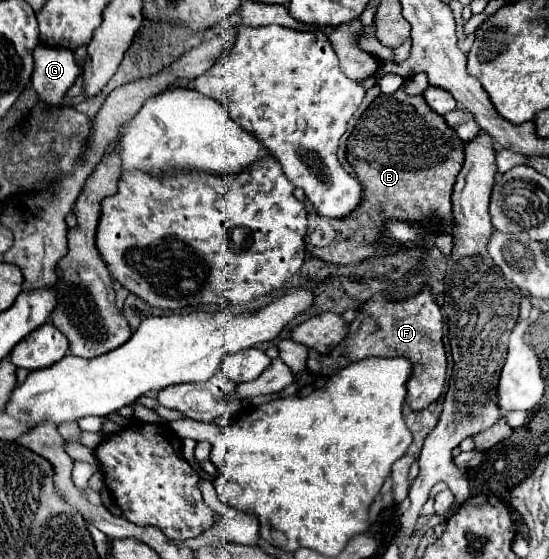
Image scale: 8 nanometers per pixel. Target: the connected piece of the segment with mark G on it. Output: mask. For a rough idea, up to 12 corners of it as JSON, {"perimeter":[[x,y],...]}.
{"perimeter":[[38,44],[32,88],[58,106],[82,68],[68,48]]}

